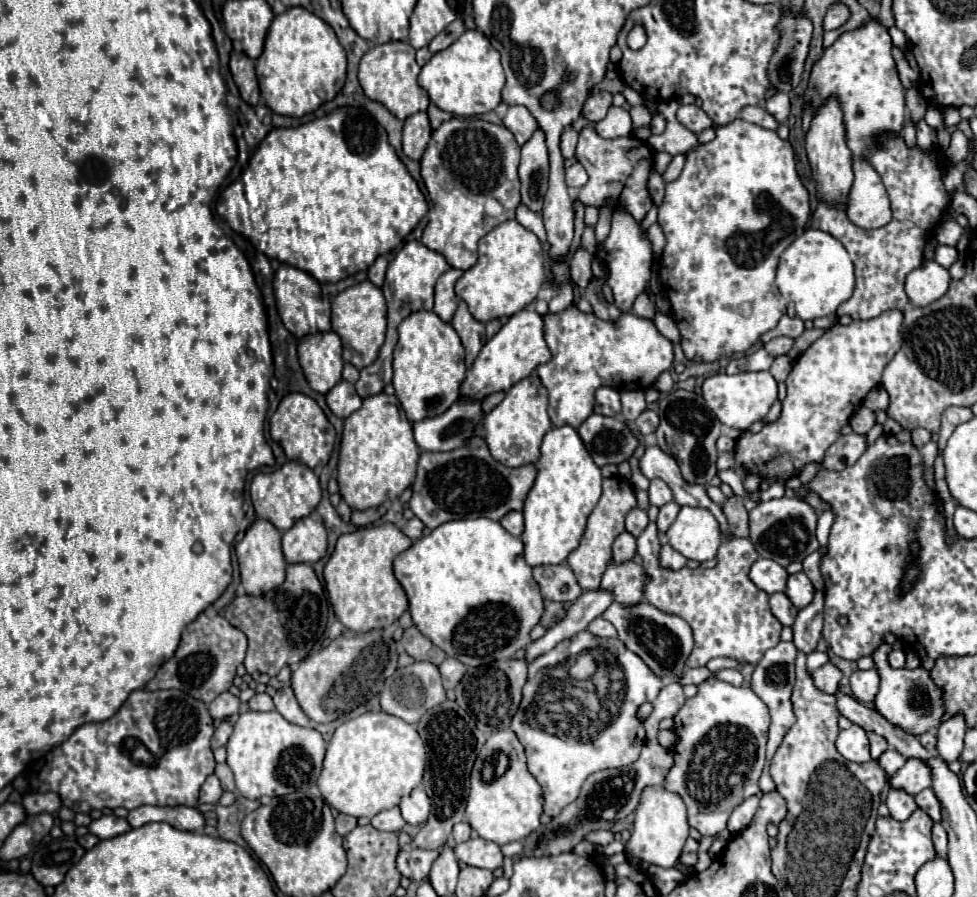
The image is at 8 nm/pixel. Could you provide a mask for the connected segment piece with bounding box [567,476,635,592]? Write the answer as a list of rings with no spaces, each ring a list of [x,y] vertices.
[[[621,476],[605,478],[603,480],[603,494],[601,494],[595,510],[587,518],[587,526],[585,526],[583,538],[581,538],[579,546],[567,556],[567,564],[575,572],[575,576],[579,580],[579,586],[583,588],[583,592],[589,592],[589,590],[597,590],[599,588],[603,570],[611,562],[611,544],[613,544],[613,540],[621,532],[625,532],[625,516],[633,508],[635,508],[633,486],[625,478],[621,478]]]

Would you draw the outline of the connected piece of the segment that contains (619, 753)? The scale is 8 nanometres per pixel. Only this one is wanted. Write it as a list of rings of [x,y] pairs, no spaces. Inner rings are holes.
[[[581,632],[573,640],[559,642],[559,646],[555,646],[555,650],[551,650],[551,654],[543,654],[539,658],[535,658],[535,662],[529,664],[529,678],[527,678],[527,684],[523,688],[523,700],[521,700],[521,706],[519,706],[519,710],[511,722],[511,730],[517,734],[519,742],[525,748],[527,768],[533,774],[533,778],[539,782],[539,786],[543,788],[543,798],[545,798],[543,810],[549,816],[559,814],[559,810],[563,806],[571,804],[577,798],[579,786],[585,782],[585,778],[589,774],[605,770],[605,768],[623,768],[623,766],[635,762],[635,758],[639,758],[639,752],[645,744],[645,730],[643,730],[643,722],[637,718],[637,708],[643,702],[653,702],[657,698],[659,690],[663,688],[661,678],[655,676],[653,670],[635,652],[631,652],[619,638],[611,638],[611,640],[595,638],[595,646],[607,646],[607,650],[615,650],[615,664],[621,668],[621,676],[623,676],[621,682],[615,682],[615,684],[619,684],[619,690],[615,692],[617,700],[615,698],[601,698],[601,700],[607,700],[607,726],[579,726],[579,724],[571,722],[567,718],[565,708],[561,706],[561,702],[563,702],[563,688],[559,686],[561,678],[553,678],[551,674],[555,672],[555,668],[559,664],[565,664],[567,658],[581,654],[583,650],[595,650],[589,646],[589,642],[591,642],[589,632]]]

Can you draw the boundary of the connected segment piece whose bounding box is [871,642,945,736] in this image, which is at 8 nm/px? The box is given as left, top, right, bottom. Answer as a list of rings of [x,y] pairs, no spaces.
[[[881,642],[875,652],[873,652],[873,662],[875,662],[875,670],[881,678],[881,688],[875,696],[875,710],[885,716],[895,728],[911,734],[911,736],[921,736],[929,730],[935,730],[941,726],[943,714],[945,714],[945,706],[943,706],[943,690],[933,682],[929,670],[925,670],[925,678],[913,678],[915,672],[909,668],[891,668],[887,662],[887,656],[891,652],[891,644]]]

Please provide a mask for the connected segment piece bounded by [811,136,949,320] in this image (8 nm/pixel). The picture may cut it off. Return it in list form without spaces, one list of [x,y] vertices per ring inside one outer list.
[[[887,136],[883,146],[869,156],[869,162],[875,166],[891,200],[893,218],[883,228],[865,230],[855,226],[843,210],[833,210],[827,204],[819,204],[811,216],[811,228],[823,230],[837,238],[849,252],[855,264],[855,290],[849,300],[837,308],[837,316],[849,314],[853,320],[871,320],[887,310],[905,310],[909,298],[903,290],[905,276],[921,264],[923,246],[931,238],[933,228],[943,216],[949,196],[941,182],[943,160],[931,160],[927,154],[919,152],[915,146],[909,150],[899,136]]]

